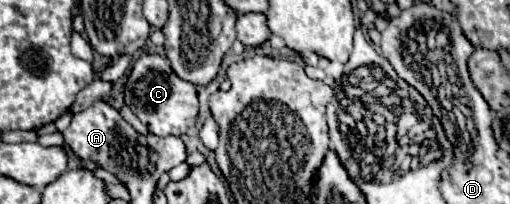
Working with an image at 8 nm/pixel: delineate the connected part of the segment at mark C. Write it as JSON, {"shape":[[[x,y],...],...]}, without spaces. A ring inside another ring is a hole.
{"shape":[[[144,54],[136,60],[124,88],[124,98],[126,106],[156,136],[182,136],[196,124],[198,118],[196,86],[178,78],[172,72],[168,60],[158,54]]]}

